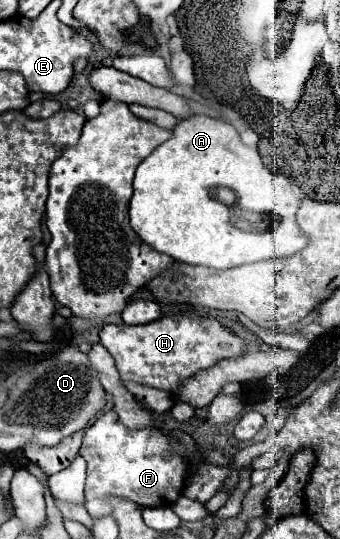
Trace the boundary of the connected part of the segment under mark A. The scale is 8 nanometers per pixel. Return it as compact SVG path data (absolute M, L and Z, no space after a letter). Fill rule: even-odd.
M193 116L191 120L181 120L173 130L173 138L163 142L137 166L129 224L145 244L177 262L227 270L267 258L291 256L295 250L303 248L307 240L295 222L299 200L301 196L291 178L271 172L263 164L257 148L243 144L231 124L209 116ZM223 188L233 192L231 204L219 194Z

